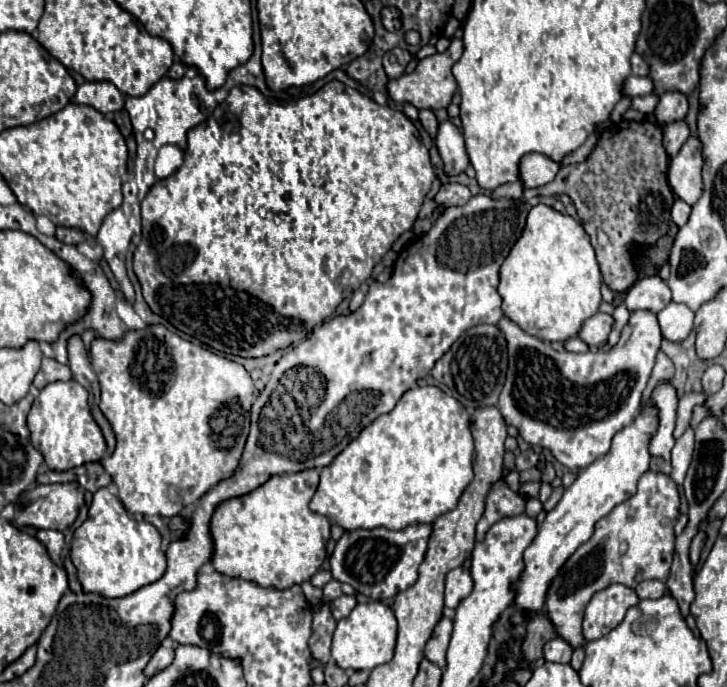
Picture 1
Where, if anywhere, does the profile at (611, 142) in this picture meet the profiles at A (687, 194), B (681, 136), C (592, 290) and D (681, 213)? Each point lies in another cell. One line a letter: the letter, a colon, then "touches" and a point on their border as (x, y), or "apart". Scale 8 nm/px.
A: touches (667, 179)
B: touches (663, 145)
C: touches (593, 248)
D: touches (670, 210)

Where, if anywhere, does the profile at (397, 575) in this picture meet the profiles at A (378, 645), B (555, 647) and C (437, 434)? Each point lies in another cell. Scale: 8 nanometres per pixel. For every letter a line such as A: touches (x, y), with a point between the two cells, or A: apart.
A: touches (378, 600)
B: apart
C: touches (387, 527)

